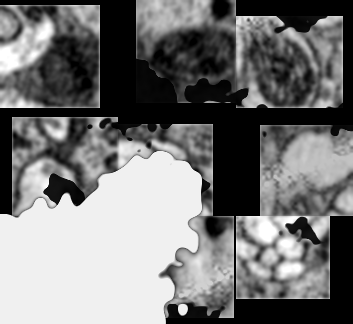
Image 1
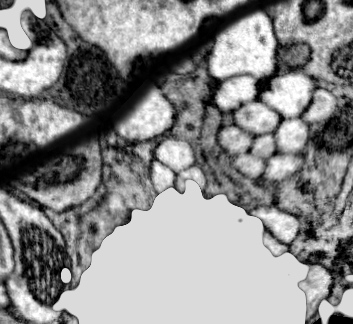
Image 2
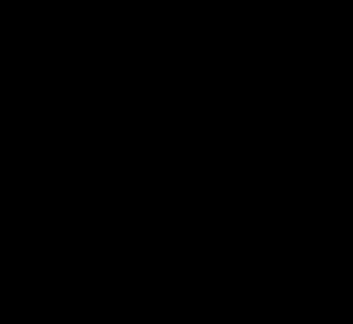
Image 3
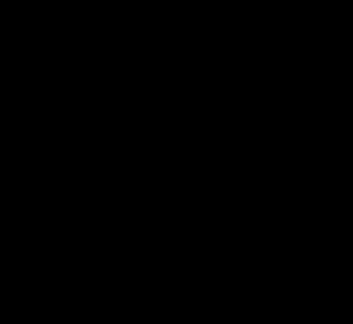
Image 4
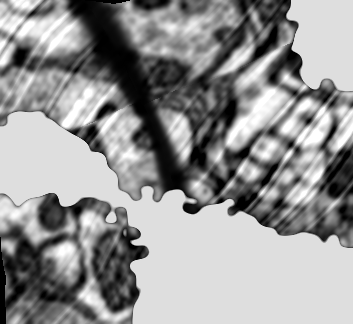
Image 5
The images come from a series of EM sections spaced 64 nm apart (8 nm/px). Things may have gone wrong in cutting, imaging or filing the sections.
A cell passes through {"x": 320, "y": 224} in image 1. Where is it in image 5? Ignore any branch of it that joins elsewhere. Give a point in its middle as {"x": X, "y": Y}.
{"x": 349, "y": 122}

